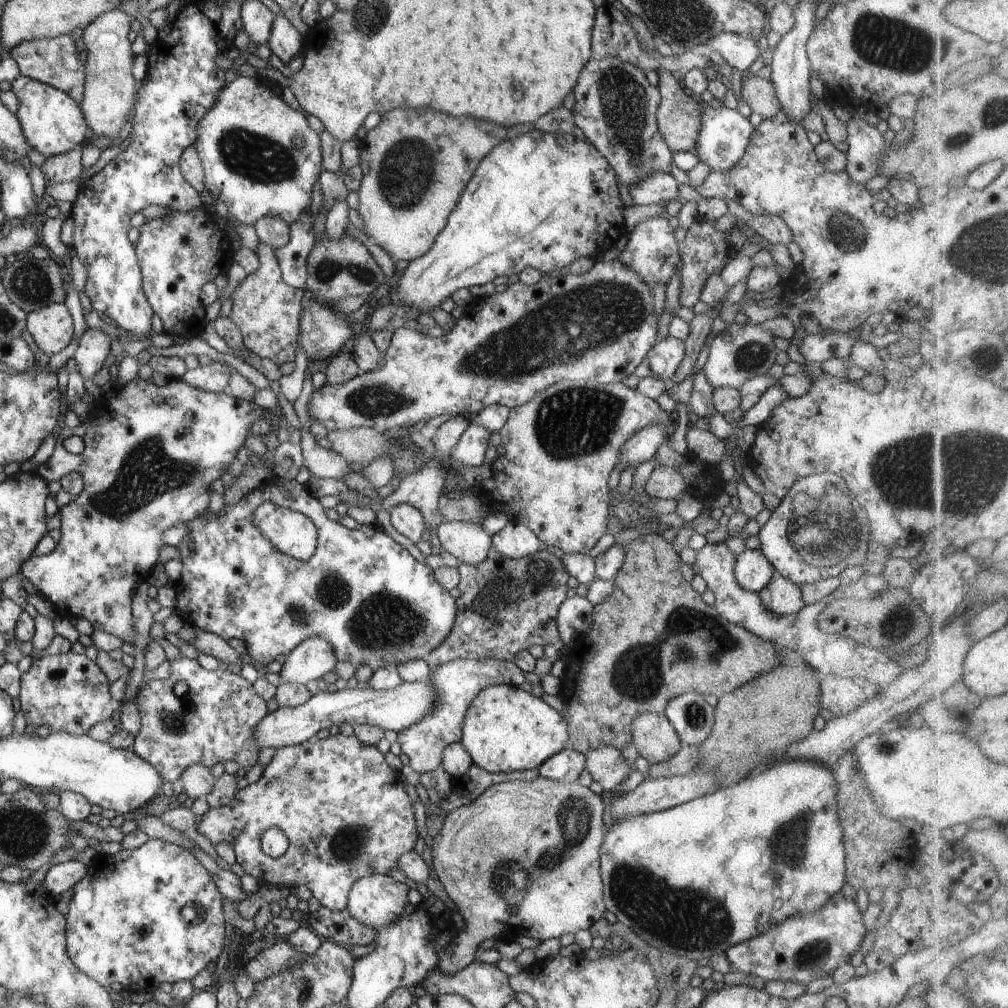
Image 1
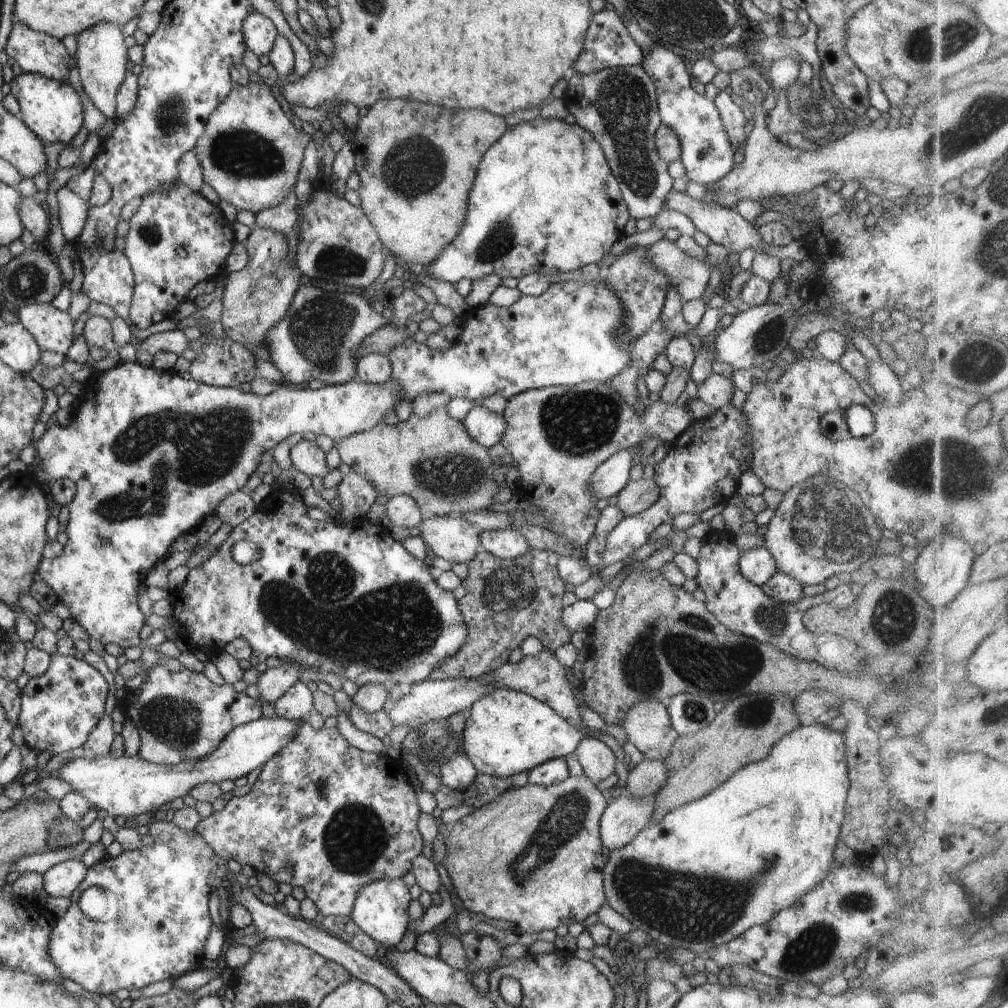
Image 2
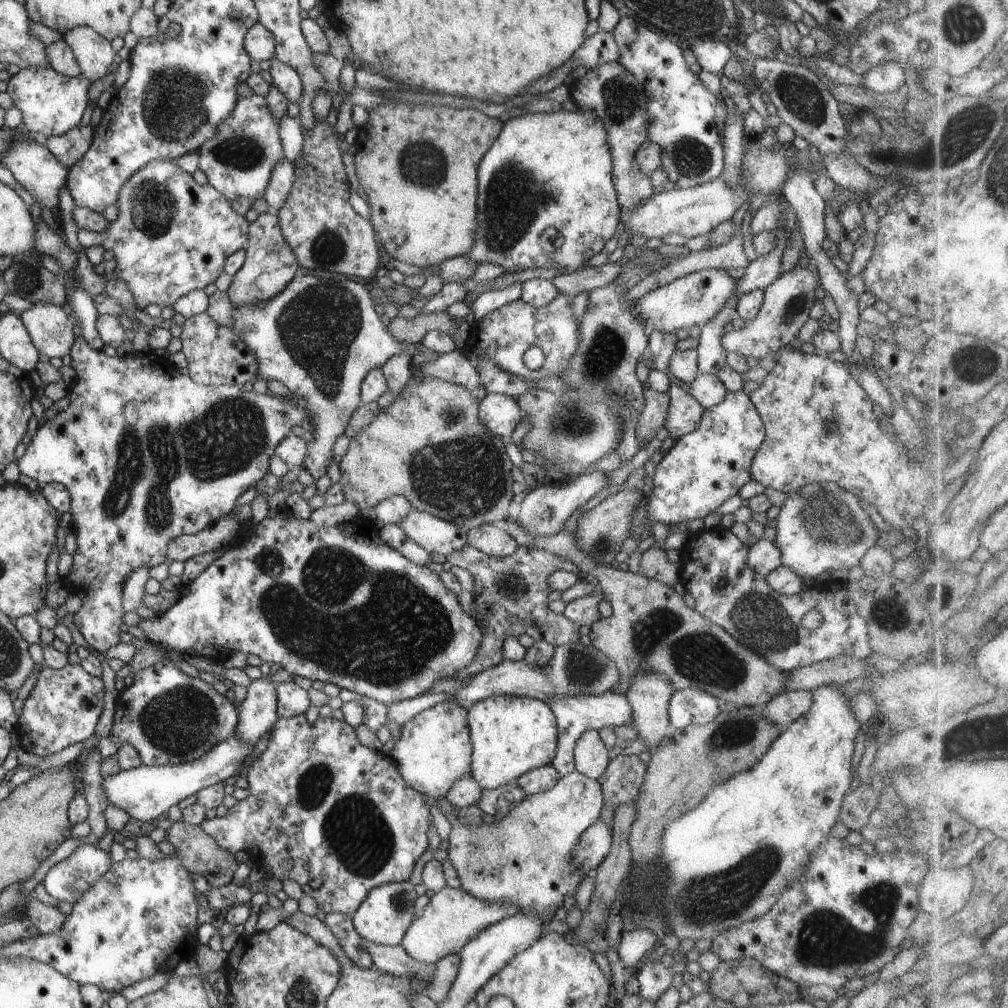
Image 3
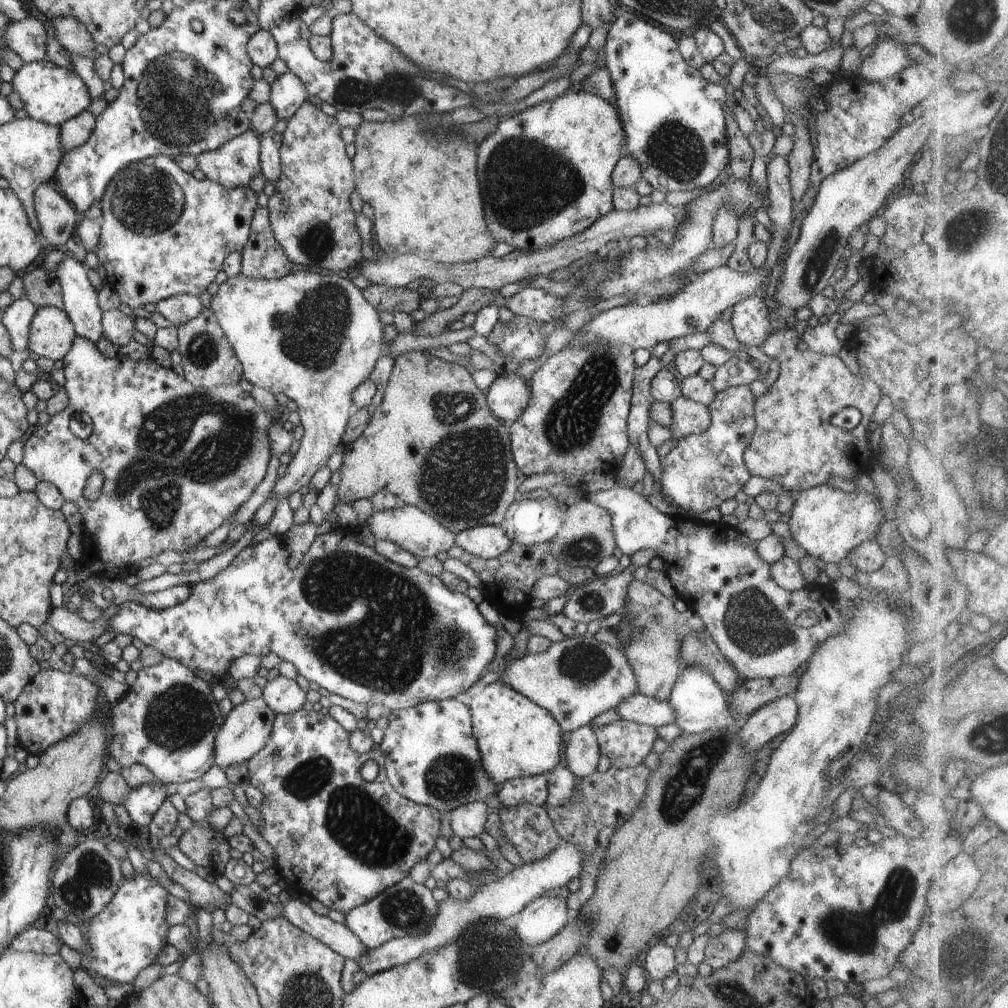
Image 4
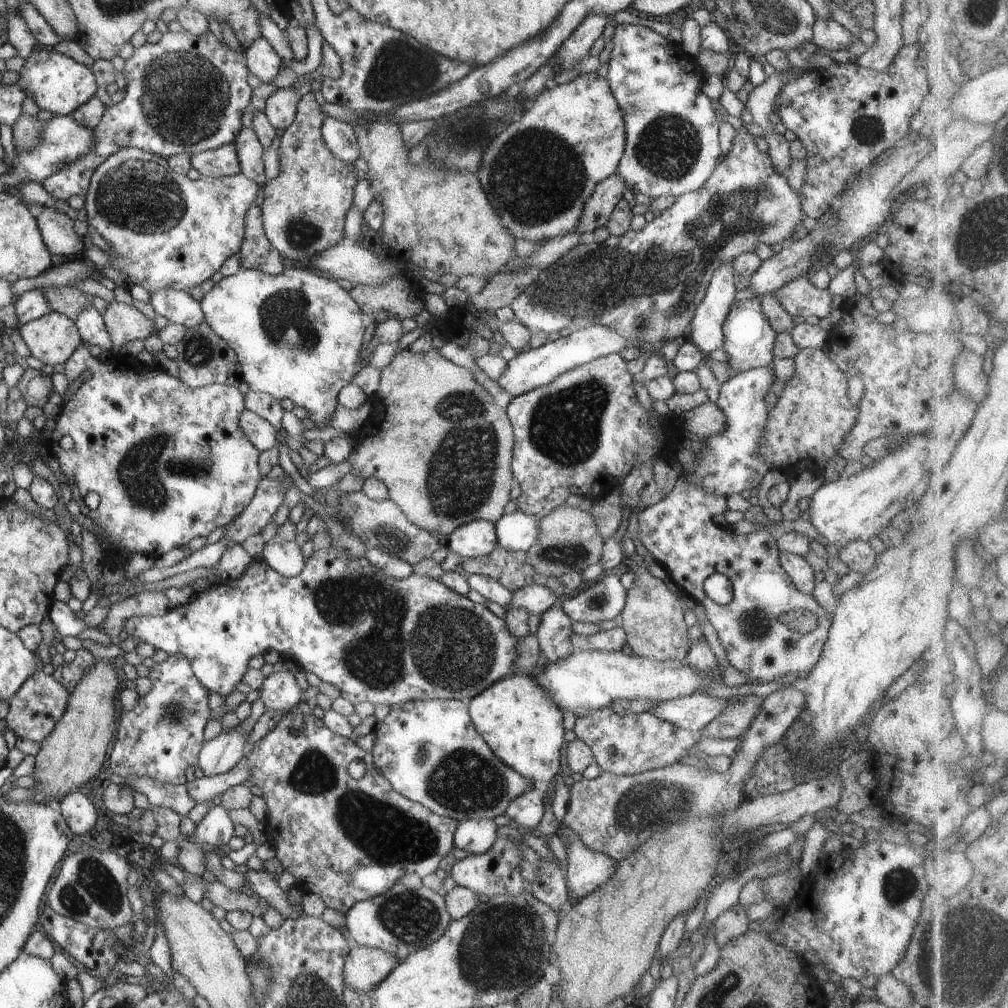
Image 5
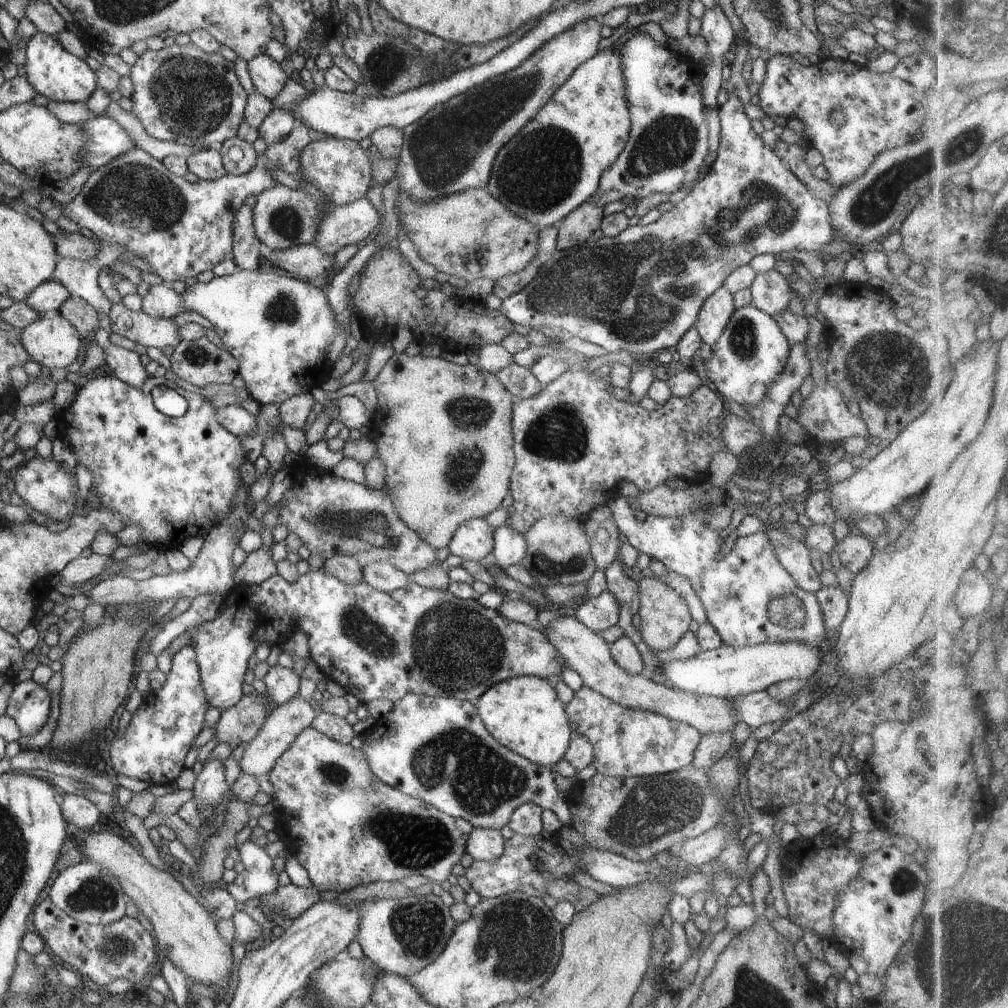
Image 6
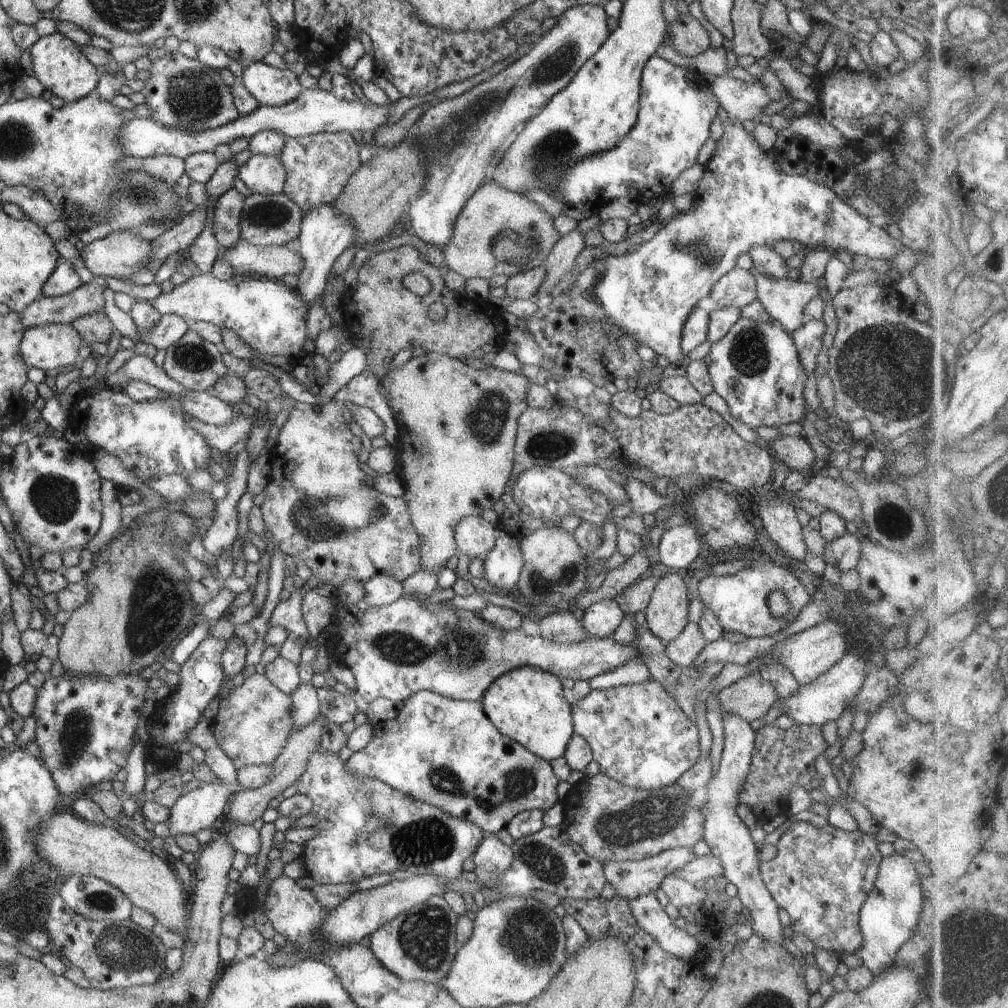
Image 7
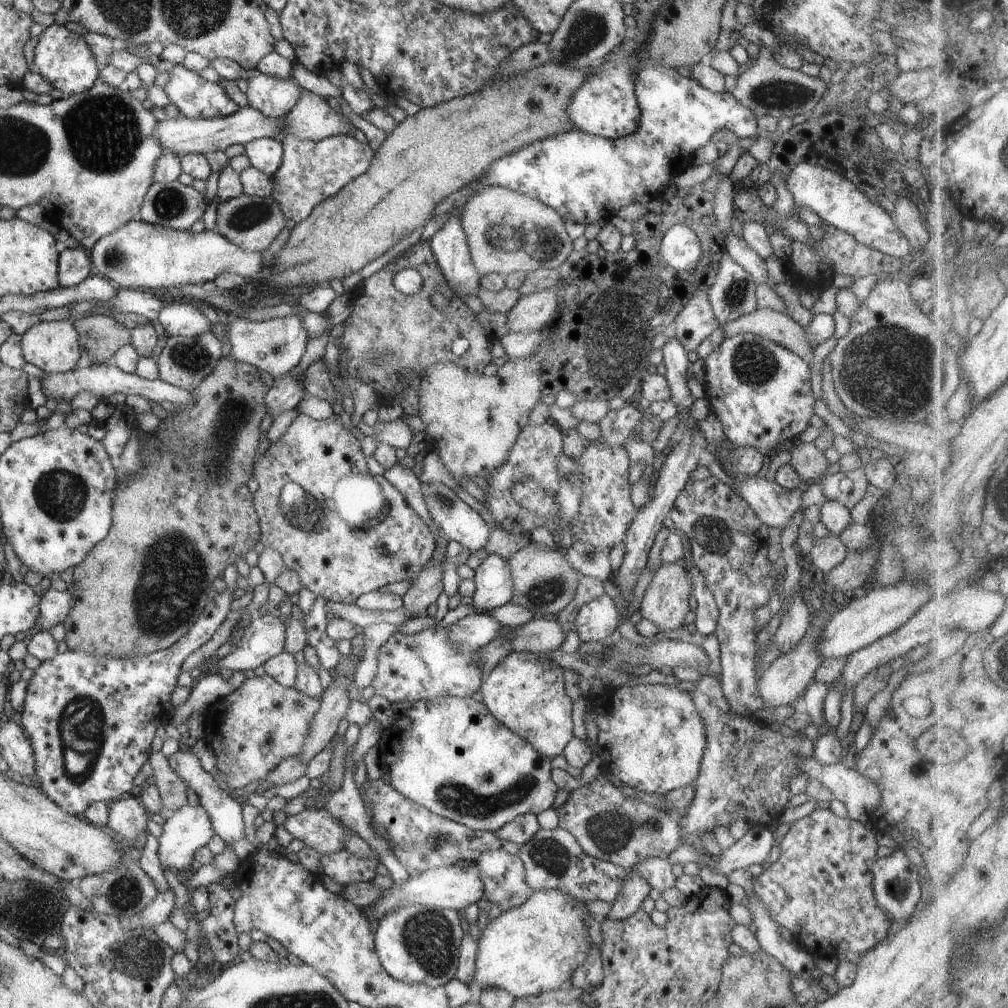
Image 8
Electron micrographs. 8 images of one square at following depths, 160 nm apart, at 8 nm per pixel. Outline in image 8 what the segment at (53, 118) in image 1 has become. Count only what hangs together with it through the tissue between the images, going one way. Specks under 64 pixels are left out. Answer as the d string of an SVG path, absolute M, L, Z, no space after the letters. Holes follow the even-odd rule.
M60 23L45 27L35 47L33 63L36 72L48 79L53 88L62 90L68 96L88 91L100 78L101 66L97 64L96 56L85 37L68 30L66 25Z

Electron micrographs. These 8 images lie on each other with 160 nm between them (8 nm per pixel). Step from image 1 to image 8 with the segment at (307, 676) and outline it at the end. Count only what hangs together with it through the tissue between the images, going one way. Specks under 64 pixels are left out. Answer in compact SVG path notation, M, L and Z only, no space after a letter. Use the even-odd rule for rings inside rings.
M189 804L184 805L177 811L171 814L171 817L166 819L163 824L163 833L159 839L158 856L161 868L171 870L176 874L182 870L188 870L194 862L196 851L213 839L215 830L213 829L208 813L200 805L192 807Z

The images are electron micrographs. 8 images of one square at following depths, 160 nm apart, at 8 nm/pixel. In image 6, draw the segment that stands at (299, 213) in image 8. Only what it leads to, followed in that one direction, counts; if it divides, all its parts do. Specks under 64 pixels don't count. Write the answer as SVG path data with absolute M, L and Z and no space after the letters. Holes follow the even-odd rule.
M330 135L308 143L299 154L299 164L303 178L323 192L328 201L336 206L352 204L366 195L372 180L370 162L359 141L340 139Z

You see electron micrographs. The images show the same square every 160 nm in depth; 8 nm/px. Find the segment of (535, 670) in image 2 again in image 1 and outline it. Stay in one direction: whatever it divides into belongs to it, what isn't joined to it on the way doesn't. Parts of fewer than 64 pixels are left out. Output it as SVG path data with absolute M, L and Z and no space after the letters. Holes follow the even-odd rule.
M456 658L446 664L438 664L438 668L434 668L429 679L435 690L434 708L430 712L426 712L426 716L422 716L422 720L397 733L397 742L400 744L402 753L409 758L410 768L421 776L440 766L442 750L448 744L460 742L462 720L464 720L472 700L478 696L478 692L488 686L506 684L536 697L542 697L545 693L541 686L542 678L538 674L524 672L513 661L495 660L494 658L484 658L484 660Z

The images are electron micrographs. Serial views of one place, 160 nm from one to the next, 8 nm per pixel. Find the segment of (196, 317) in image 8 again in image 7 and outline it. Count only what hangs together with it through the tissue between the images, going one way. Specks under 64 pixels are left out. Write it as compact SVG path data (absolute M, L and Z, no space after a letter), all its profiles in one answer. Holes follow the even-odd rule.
M167 314L162 315L158 320L156 326L149 331L142 331L138 329L140 341L153 344L157 349L168 348L171 344L174 344L179 338L182 338L182 335L189 329L190 322L185 318L182 318L177 314Z

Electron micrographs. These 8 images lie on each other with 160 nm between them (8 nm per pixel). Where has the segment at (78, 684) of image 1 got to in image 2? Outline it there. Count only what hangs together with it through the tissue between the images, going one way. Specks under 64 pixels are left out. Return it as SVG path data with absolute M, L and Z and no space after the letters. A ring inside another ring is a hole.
M57 652L49 655L50 666L39 677L32 677L21 690L21 712L19 724L24 731L24 743L39 753L41 757L53 756L68 751L79 750L88 740L94 726L104 716L104 704L108 696L108 684L104 676L90 664L73 656L63 656Z

